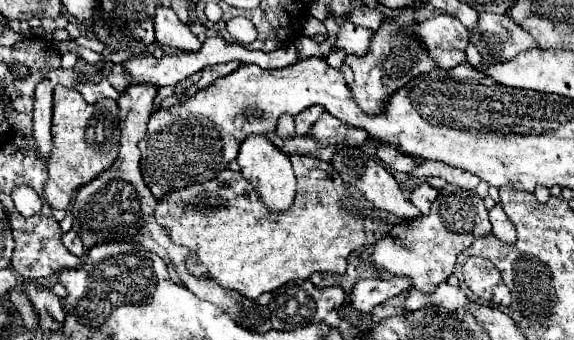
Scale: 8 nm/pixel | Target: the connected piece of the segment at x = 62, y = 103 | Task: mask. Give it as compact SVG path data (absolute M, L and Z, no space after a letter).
M62 85L54 87L54 117L52 117L52 157L48 161L48 183L44 185L50 207L66 209L76 191L90 179L98 177L118 157L120 145L120 109L114 99L86 103L76 89Z

